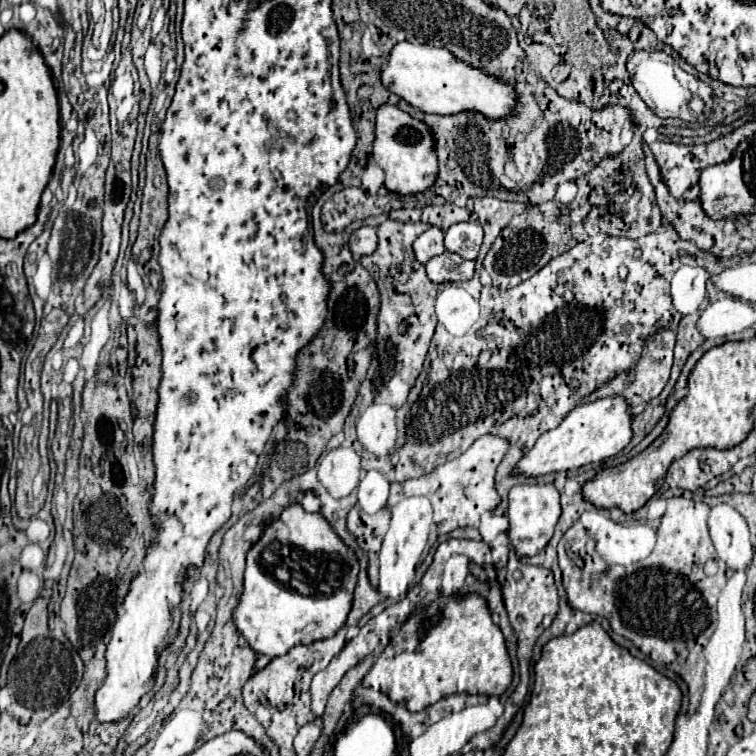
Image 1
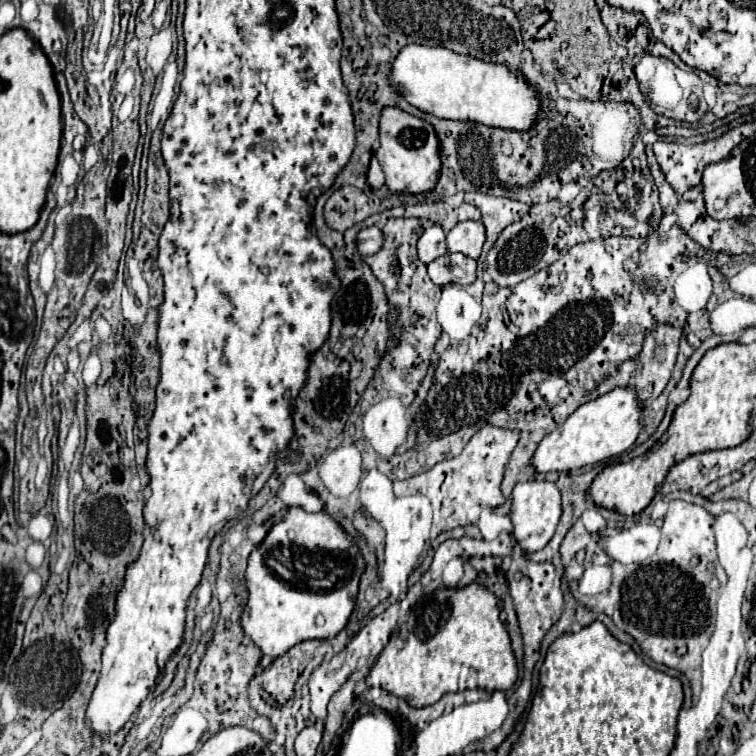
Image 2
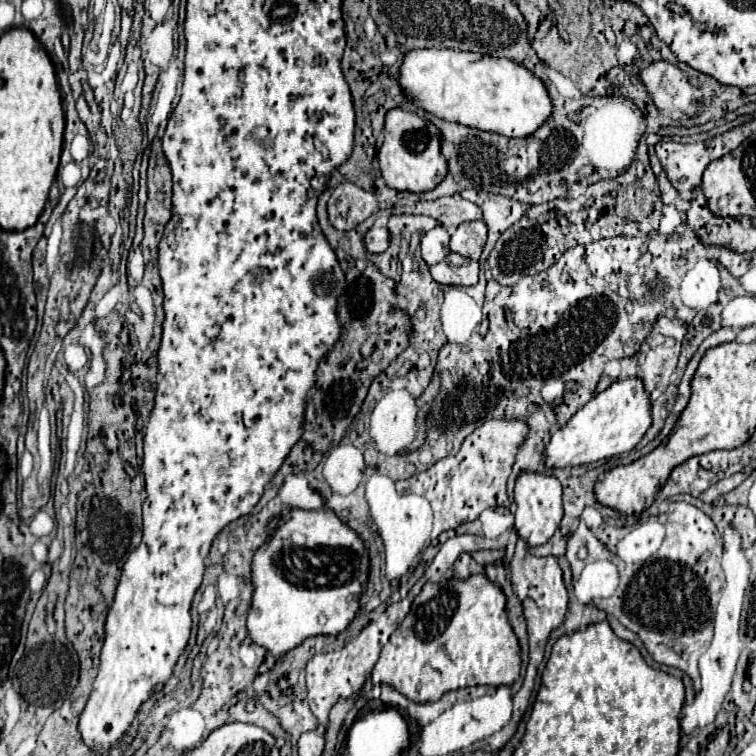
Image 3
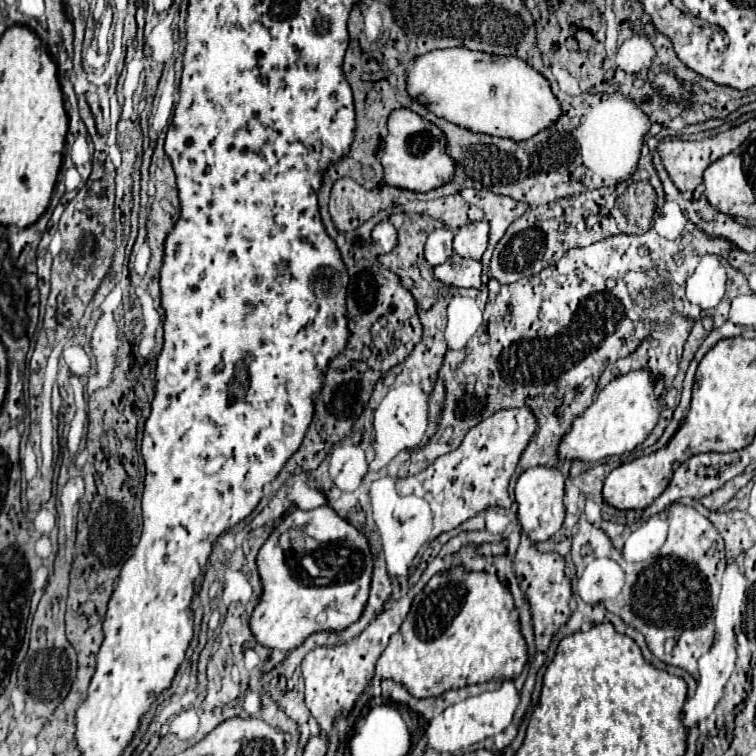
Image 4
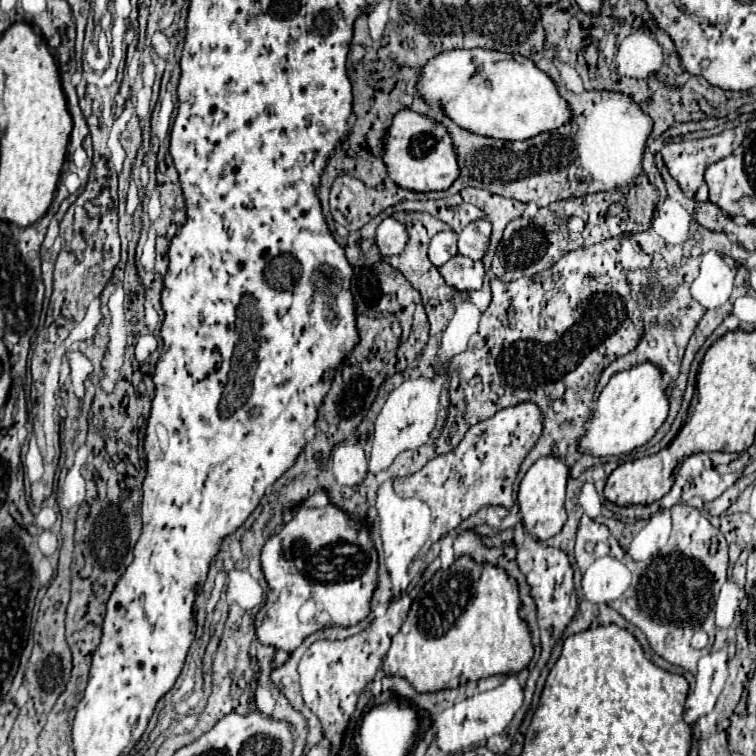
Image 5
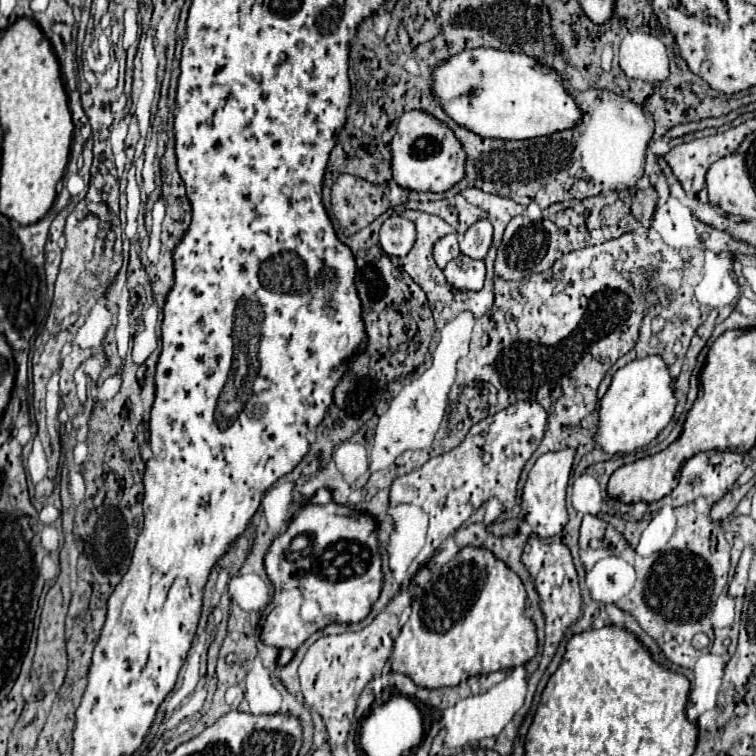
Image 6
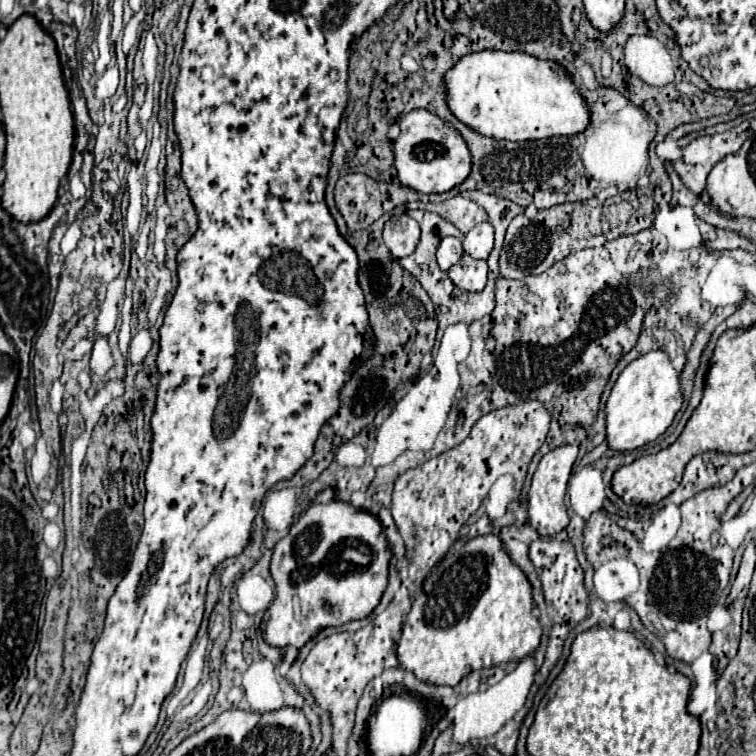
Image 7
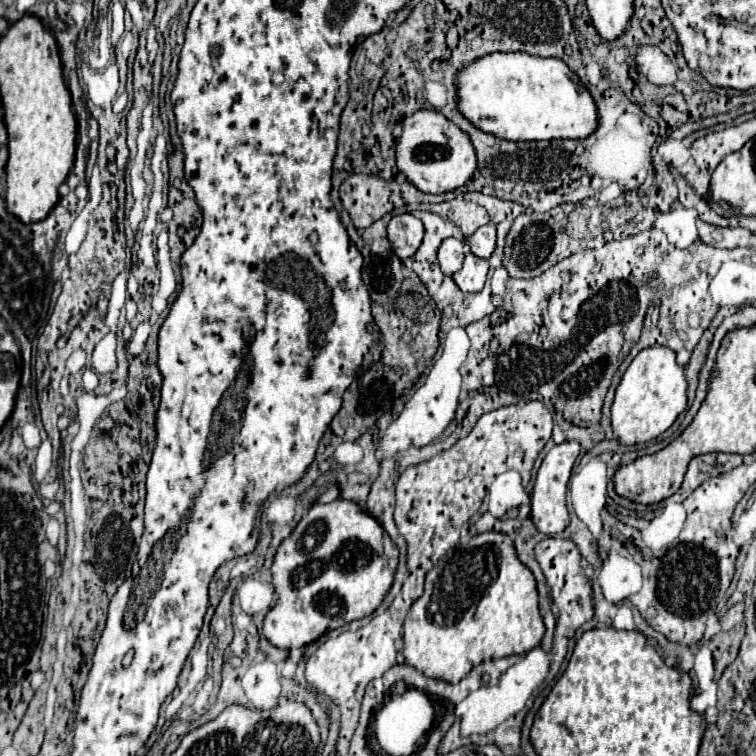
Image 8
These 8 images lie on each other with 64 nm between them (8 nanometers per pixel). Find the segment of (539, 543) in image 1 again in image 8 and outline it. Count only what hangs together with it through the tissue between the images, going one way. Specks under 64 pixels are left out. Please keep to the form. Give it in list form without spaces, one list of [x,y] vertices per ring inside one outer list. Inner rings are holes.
[[[562,442],[562,444],[556,444],[548,454],[546,458],[542,460],[542,466],[538,468],[536,472],[536,482],[534,482],[534,488],[532,488],[532,496],[530,496],[530,518],[534,522],[534,526],[538,528],[538,532],[546,534],[546,536],[554,536],[554,534],[560,534],[570,518],[568,518],[568,508],[566,508],[566,486],[568,486],[568,480],[570,480],[570,474],[572,474],[572,466],[578,458],[578,452],[580,452],[580,444],[578,442]]]

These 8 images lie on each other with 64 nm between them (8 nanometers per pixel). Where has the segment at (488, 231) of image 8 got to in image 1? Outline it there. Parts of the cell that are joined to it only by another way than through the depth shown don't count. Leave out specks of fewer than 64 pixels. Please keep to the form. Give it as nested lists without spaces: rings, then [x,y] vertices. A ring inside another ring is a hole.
[[[476,222],[454,224],[444,234],[446,250],[460,254],[464,260],[476,260],[480,244],[482,244],[482,228]]]

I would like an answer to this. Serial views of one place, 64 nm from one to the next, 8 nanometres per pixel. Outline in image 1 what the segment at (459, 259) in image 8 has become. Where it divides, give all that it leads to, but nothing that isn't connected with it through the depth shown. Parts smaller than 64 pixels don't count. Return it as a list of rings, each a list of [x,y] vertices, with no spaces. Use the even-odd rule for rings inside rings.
[[[428,228],[424,234],[420,234],[414,244],[414,254],[416,254],[416,260],[420,264],[426,264],[430,258],[442,254],[446,248],[444,248],[444,234],[440,228]]]

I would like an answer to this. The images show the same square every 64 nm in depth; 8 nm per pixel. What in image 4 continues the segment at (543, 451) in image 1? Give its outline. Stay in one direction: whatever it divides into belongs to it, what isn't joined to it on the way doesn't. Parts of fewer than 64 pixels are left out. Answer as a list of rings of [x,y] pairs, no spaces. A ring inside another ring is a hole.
[[[628,372],[618,376],[598,392],[594,402],[580,416],[574,418],[572,428],[560,438],[558,458],[570,462],[596,462],[606,456],[630,452],[652,432],[658,414],[660,402],[654,396],[654,380],[650,372]]]

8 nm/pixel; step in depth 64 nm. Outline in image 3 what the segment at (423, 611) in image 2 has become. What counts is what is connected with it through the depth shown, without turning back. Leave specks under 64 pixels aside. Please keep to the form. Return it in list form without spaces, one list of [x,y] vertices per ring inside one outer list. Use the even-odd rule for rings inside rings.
[[[470,576],[464,582],[450,578],[442,584],[426,584],[414,598],[412,608],[402,620],[400,628],[384,646],[370,680],[374,684],[388,684],[418,704],[436,702],[444,692],[464,686],[512,686],[520,676],[520,648],[516,644],[512,626],[508,624],[504,604],[504,594],[486,576]]]

